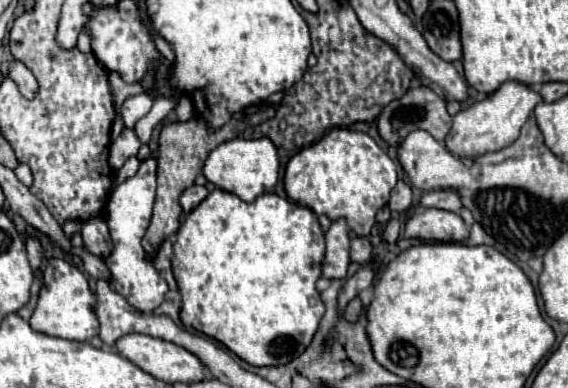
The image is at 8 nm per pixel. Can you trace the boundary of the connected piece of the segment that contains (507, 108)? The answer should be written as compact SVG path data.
M506 82L496 92L474 102L472 106L460 110L452 118L452 130L446 136L444 144L452 154L468 156L472 160L482 156L484 152L502 150L502 148L510 146L520 136L520 128L524 126L530 112L534 110L534 106L540 100L542 100L540 94L536 90L532 90L530 86L520 84L520 82Z

